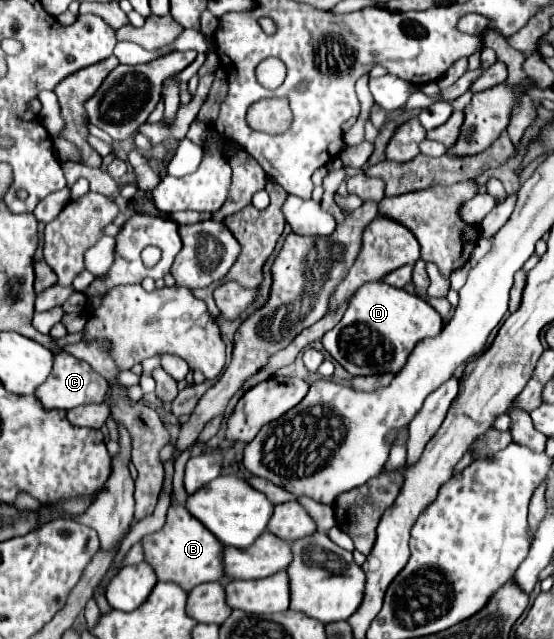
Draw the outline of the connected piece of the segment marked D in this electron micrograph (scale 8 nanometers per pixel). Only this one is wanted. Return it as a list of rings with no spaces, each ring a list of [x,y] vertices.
[[[369,281],[363,283],[351,297],[343,319],[323,335],[323,347],[327,353],[331,353],[331,357],[341,363],[353,377],[355,375],[383,375],[383,373],[395,373],[401,371],[401,367],[405,365],[409,353],[413,351],[413,347],[425,339],[425,337],[433,337],[441,331],[441,315],[421,297],[411,295],[403,289],[397,289],[393,285],[387,285],[383,281]]]

